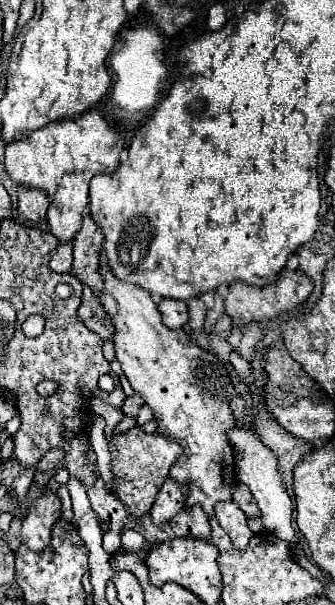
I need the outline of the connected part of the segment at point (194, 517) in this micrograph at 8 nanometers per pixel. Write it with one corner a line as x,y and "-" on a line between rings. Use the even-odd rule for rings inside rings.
188,509
180,511
172,521
172,531
176,537
198,537
198,539
208,539
210,537
210,525
208,525
208,515
200,509

